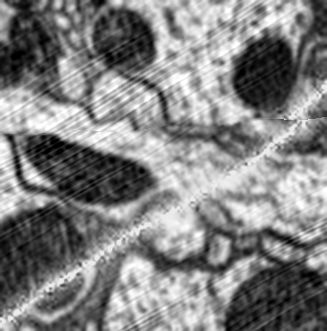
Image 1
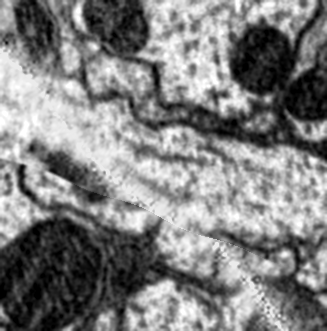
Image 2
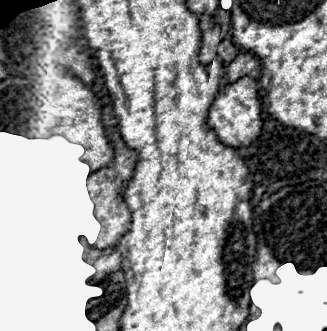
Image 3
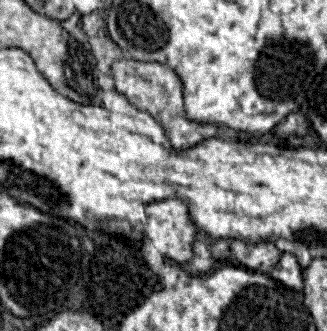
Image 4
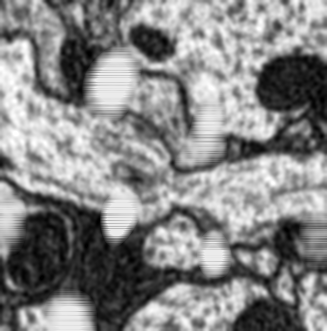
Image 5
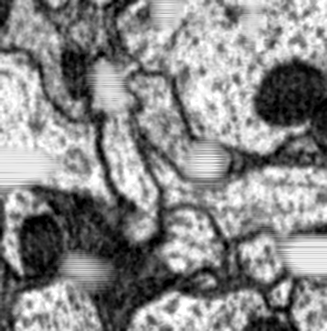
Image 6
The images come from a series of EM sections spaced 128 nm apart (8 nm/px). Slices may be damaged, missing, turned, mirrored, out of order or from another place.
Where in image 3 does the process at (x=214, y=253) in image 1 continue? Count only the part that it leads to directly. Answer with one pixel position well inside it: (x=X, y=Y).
(x=245, y=63)

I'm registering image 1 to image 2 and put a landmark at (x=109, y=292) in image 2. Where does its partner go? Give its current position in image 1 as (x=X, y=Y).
(x=98, y=277)

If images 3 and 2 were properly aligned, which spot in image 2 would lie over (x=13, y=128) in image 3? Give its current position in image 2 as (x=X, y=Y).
(x=253, y=42)

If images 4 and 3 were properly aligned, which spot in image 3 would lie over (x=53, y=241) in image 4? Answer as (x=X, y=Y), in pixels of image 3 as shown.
(x=276, y=223)

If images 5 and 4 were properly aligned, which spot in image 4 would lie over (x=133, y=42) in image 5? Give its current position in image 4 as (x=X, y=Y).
(x=127, y=30)

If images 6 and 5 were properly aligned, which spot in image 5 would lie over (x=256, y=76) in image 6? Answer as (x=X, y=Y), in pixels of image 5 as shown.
(x=256, y=70)

